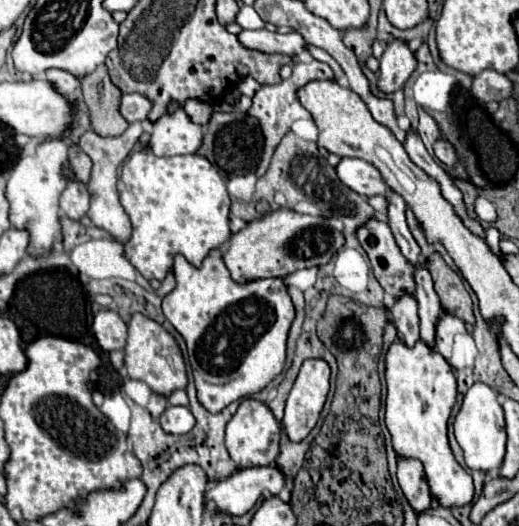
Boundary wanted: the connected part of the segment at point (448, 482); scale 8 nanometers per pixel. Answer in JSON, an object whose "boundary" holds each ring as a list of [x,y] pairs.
{"boundary":[[[422,339],[414,347],[396,341],[386,353],[386,387],[386,427],[392,435],[394,451],[402,457],[416,457],[422,461],[430,491],[438,497],[442,507],[470,503],[474,499],[472,477],[454,459],[446,435],[446,423],[456,403],[456,377],[450,363],[436,347]]]}

